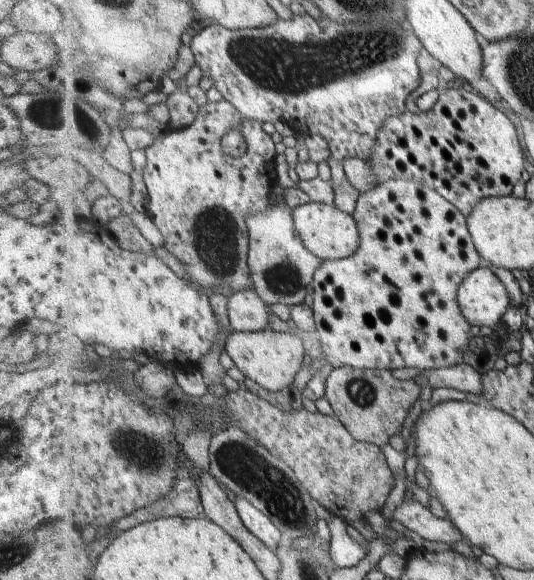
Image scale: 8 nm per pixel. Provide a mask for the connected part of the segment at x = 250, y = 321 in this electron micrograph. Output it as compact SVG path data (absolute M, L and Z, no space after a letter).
M254 289L230 292L228 315L235 331L262 331L269 329L272 307Z

